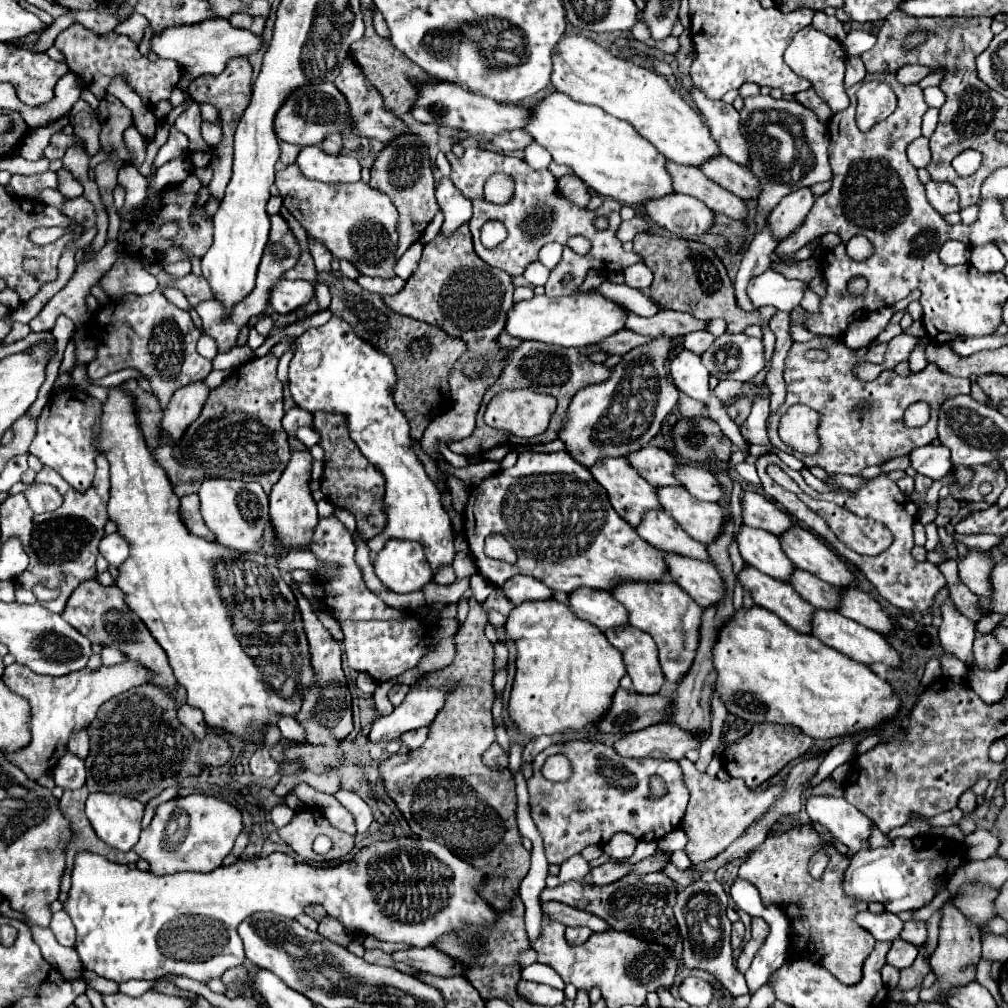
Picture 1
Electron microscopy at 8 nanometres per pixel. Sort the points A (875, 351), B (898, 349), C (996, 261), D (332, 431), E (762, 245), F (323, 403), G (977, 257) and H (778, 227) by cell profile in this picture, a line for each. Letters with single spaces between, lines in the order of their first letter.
A
B
C G
D
E
F
H

